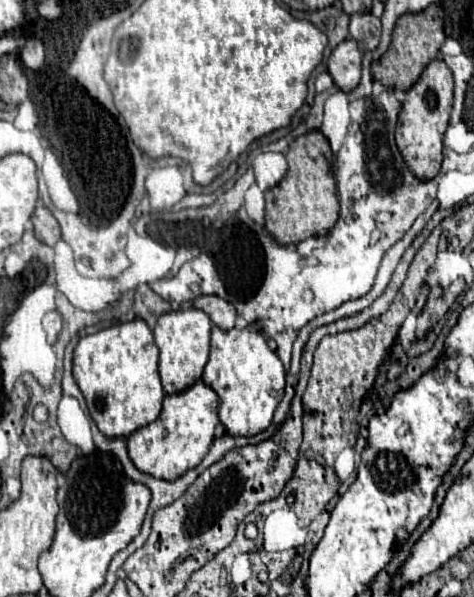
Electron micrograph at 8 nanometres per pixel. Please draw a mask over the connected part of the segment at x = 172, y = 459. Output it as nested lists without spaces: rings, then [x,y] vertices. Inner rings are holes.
[[[202,379],[182,393],[166,395],[158,419],[146,427],[140,427],[128,437],[130,459],[134,465],[138,465],[138,469],[144,473],[154,473],[154,477],[178,477],[178,473],[194,469],[194,465],[202,461],[212,445],[214,429],[218,425],[218,405],[220,399],[216,391]]]

